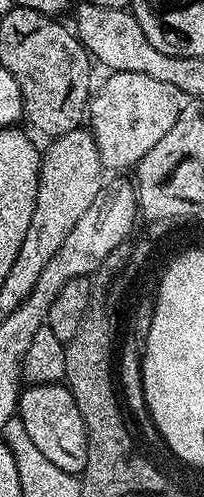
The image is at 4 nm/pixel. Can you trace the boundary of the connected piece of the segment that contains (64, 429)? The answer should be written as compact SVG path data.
M62 382L27 385L19 396L17 417L25 425L25 433L29 433L29 441L41 449L41 454L57 469L65 469L65 473L82 476L87 464L87 430L81 417L81 409L77 409L77 401L73 393Z

